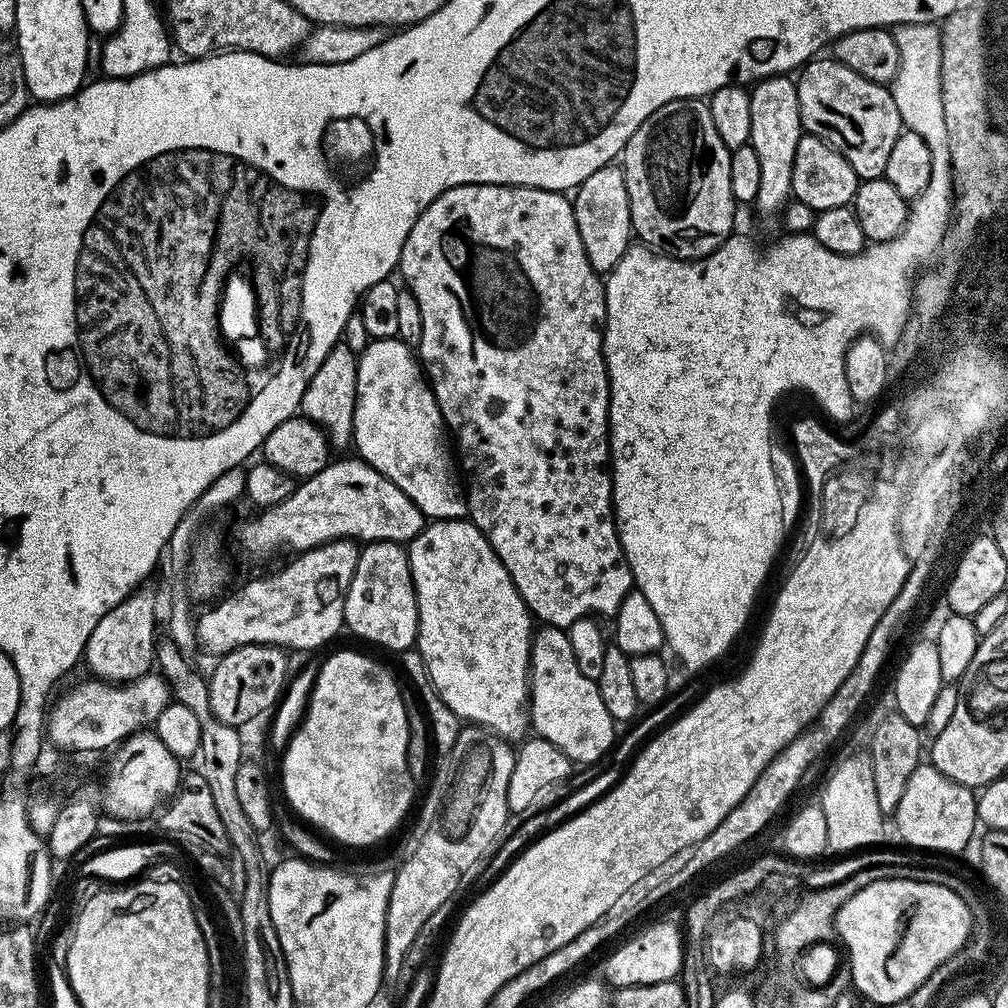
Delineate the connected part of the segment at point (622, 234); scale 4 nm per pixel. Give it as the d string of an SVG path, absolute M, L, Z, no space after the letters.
M613 162L594 170L594 174L590 174L590 178L586 178L580 187L575 189L572 209L578 222L578 234L582 234L586 258L590 258L590 266L601 274L611 272L614 266L618 266L622 254L628 252L634 240L630 198L626 194L623 167Z

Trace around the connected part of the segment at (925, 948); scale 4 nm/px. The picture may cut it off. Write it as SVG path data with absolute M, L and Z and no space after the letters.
M879 880L862 886L836 912L835 935L848 951L846 965L852 972L851 987L857 988L868 1000L887 1006L902 1002L932 974L936 968L949 963L969 941L974 932L971 910L966 901L954 890L930 882L909 880Z

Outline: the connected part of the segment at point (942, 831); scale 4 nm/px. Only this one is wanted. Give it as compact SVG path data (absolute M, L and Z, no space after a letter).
M921 763L914 774L910 774L910 782L906 782L906 790L894 813L896 828L905 840L903 843L909 849L923 850L929 854L962 851L978 829L977 799L973 789L946 778L946 774L933 768L931 763Z

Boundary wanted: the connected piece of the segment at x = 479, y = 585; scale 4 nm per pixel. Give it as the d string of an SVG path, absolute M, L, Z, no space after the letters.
M471 519L437 520L429 523L407 545L408 561L412 571L412 585L416 591L416 643L415 651L422 654L426 670L430 674L436 693L450 706L455 716L472 726L479 726L501 736L509 742L520 742L530 732L530 669L532 667L532 637L534 635L534 617L527 606L522 602L506 566L498 558L498 554L490 546L490 542L481 534Z

